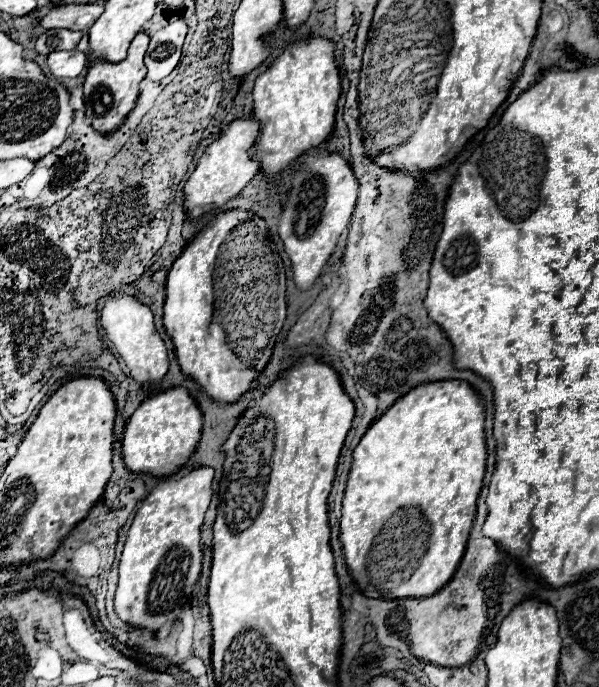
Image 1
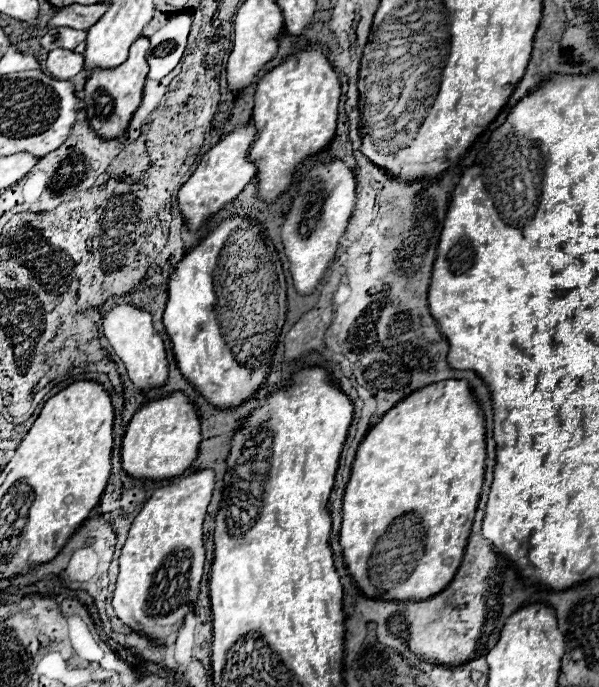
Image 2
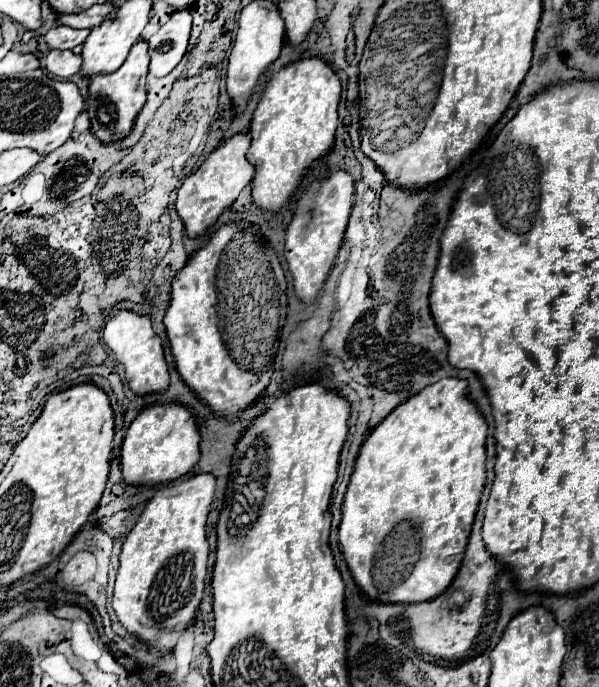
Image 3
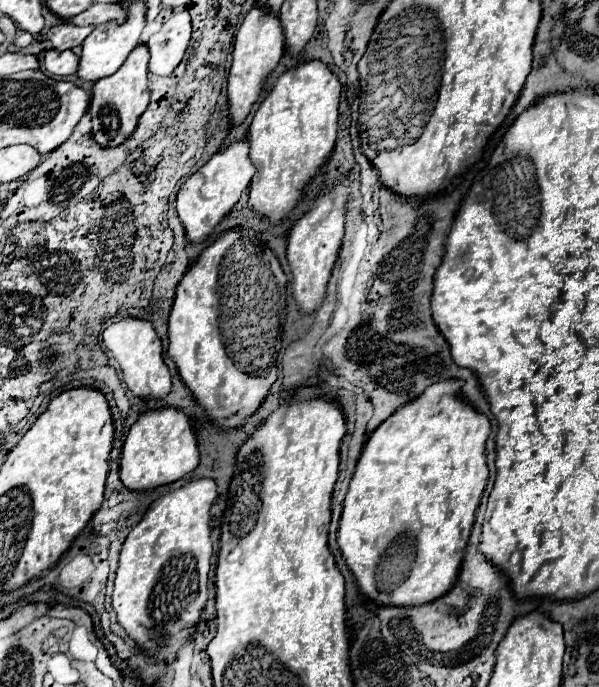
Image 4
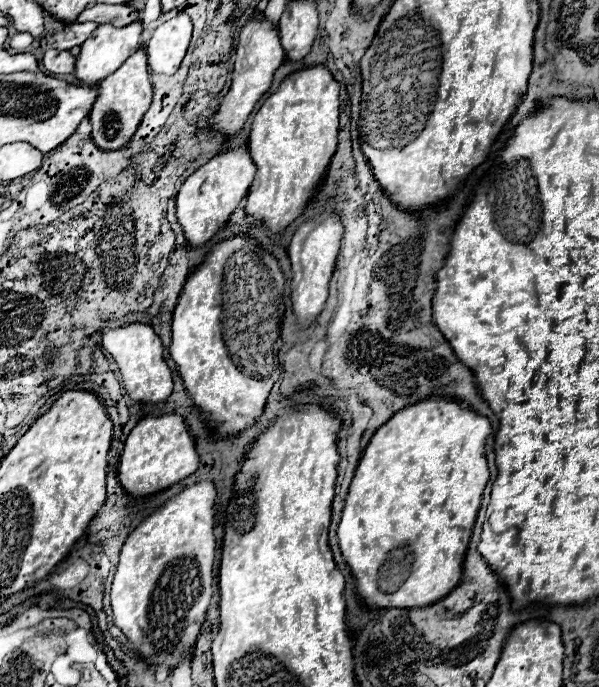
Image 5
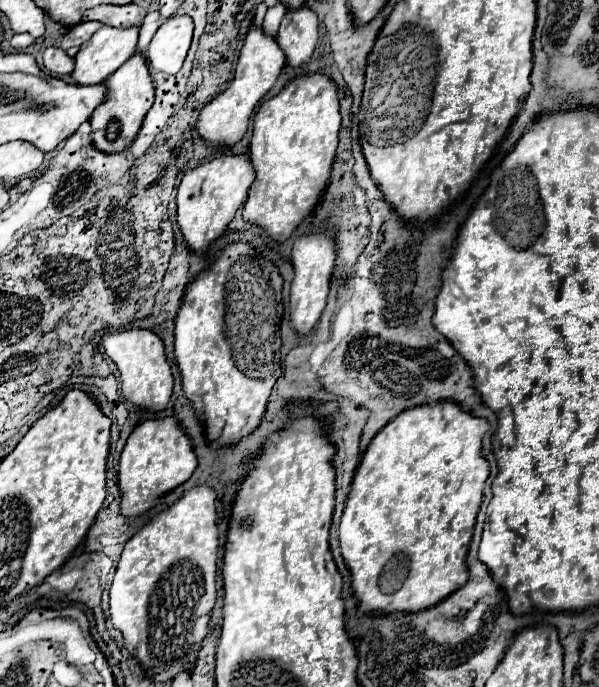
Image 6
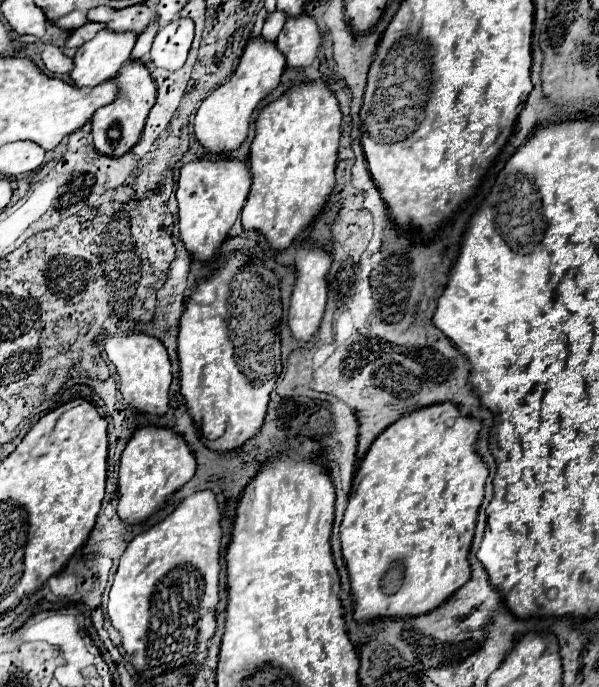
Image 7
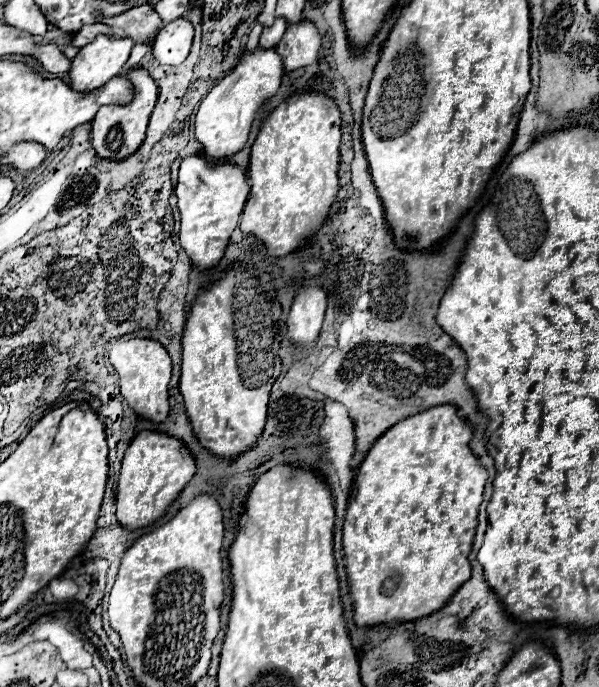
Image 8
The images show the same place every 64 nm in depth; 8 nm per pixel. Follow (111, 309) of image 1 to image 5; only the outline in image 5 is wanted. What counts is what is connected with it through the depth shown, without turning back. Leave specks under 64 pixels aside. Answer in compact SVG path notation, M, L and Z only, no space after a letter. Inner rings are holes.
M140 322L110 328L102 336L102 348L116 360L124 388L132 400L140 402L164 402L172 392L172 372L162 356L162 342L156 332Z

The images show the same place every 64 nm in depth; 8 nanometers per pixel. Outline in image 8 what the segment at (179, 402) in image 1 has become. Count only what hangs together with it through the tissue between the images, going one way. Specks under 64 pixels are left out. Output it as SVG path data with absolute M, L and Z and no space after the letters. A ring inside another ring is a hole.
M140 432L122 458L122 470L116 488L116 516L124 528L142 528L158 520L166 508L178 498L182 488L196 474L194 458L182 440L164 432Z

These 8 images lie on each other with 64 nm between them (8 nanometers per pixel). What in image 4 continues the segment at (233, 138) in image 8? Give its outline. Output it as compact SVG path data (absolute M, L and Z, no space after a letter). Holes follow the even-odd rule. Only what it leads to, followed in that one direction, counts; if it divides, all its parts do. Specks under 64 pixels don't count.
M254 4L250 12L244 16L240 30L234 38L234 50L232 50L232 66L228 74L228 118L232 126L238 126L248 116L252 104L258 100L258 94L262 90L264 78L276 68L278 60L284 54L282 44L282 24L276 14L270 12L270 6L258 6Z

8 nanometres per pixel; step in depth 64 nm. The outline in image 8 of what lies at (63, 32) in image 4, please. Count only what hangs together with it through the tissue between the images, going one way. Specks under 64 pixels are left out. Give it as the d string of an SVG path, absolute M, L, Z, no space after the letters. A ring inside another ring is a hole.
M96 22L96 24L86 24L86 26L82 26L82 28L74 34L72 46L82 48L82 46L90 44L98 34L108 34L108 36L112 36L112 28L106 26L106 24L100 24L100 22Z

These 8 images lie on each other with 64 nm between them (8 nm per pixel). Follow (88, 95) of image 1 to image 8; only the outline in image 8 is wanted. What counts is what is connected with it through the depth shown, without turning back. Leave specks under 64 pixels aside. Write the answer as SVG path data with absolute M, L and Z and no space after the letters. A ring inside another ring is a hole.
M132 68L132 70L128 70L126 78L132 82L132 88L134 88L132 102L122 104L122 106L118 106L118 104L102 106L96 112L96 118L92 120L92 146L96 148L96 152L102 158L108 158L108 160L122 160L138 150L138 146L142 144L142 140L146 136L148 118L154 110L156 96L158 96L158 88L156 88L152 76L148 74L148 70Z

